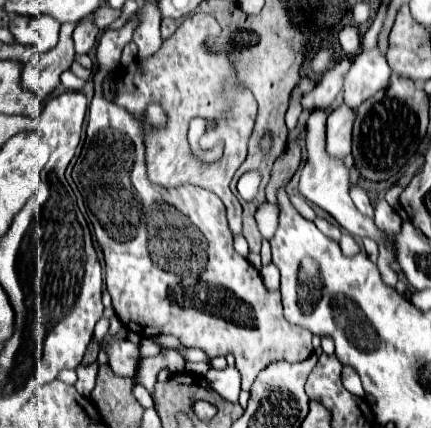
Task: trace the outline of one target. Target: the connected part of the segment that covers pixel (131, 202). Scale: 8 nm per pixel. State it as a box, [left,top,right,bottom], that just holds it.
[72,23,312,391]

